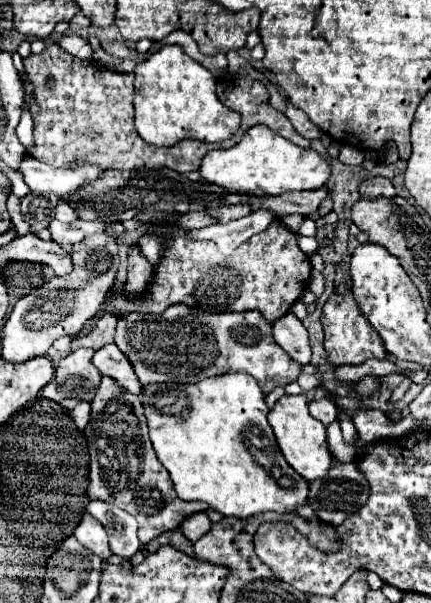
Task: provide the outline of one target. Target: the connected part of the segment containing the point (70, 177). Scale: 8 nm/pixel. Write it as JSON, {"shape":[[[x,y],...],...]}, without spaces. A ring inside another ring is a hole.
{"shape":[[[25,157],[19,165],[19,171],[25,175],[25,183],[31,187],[33,193],[55,193],[59,197],[65,197],[83,187],[85,183],[99,179],[105,169],[95,165],[55,169],[37,161],[35,157]]]}

